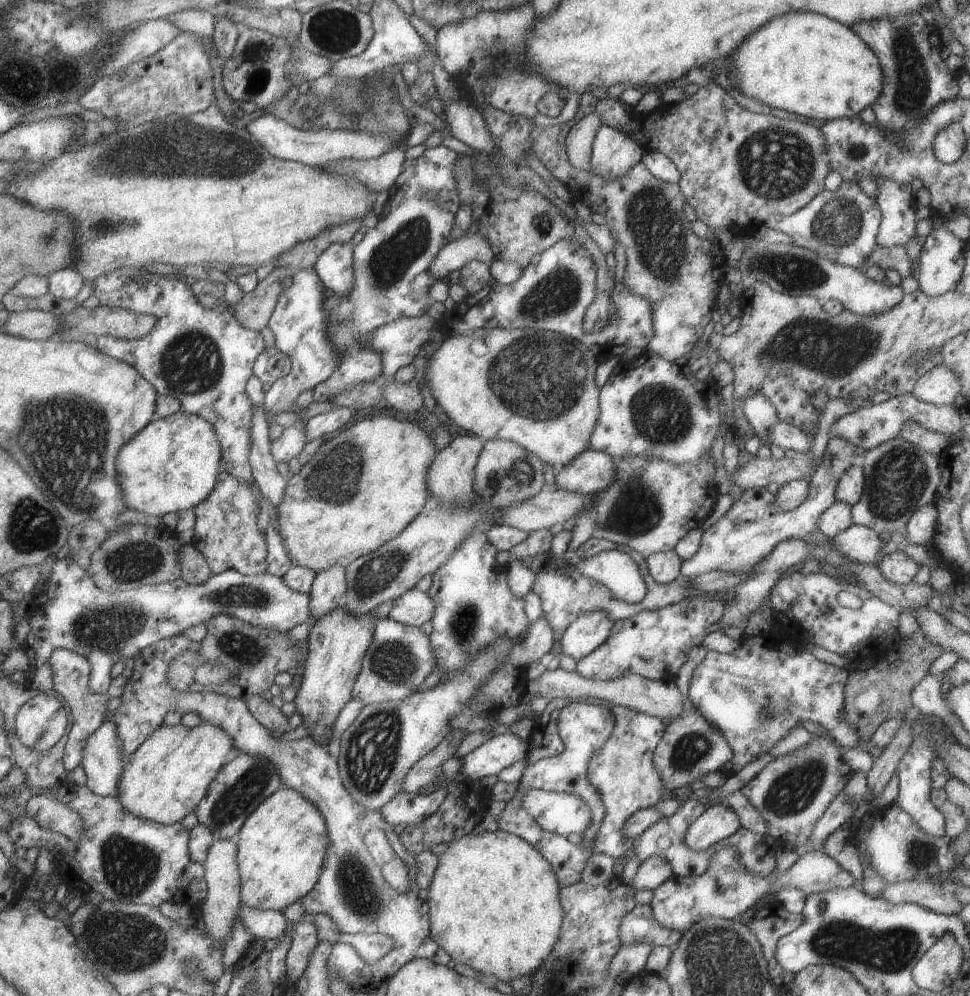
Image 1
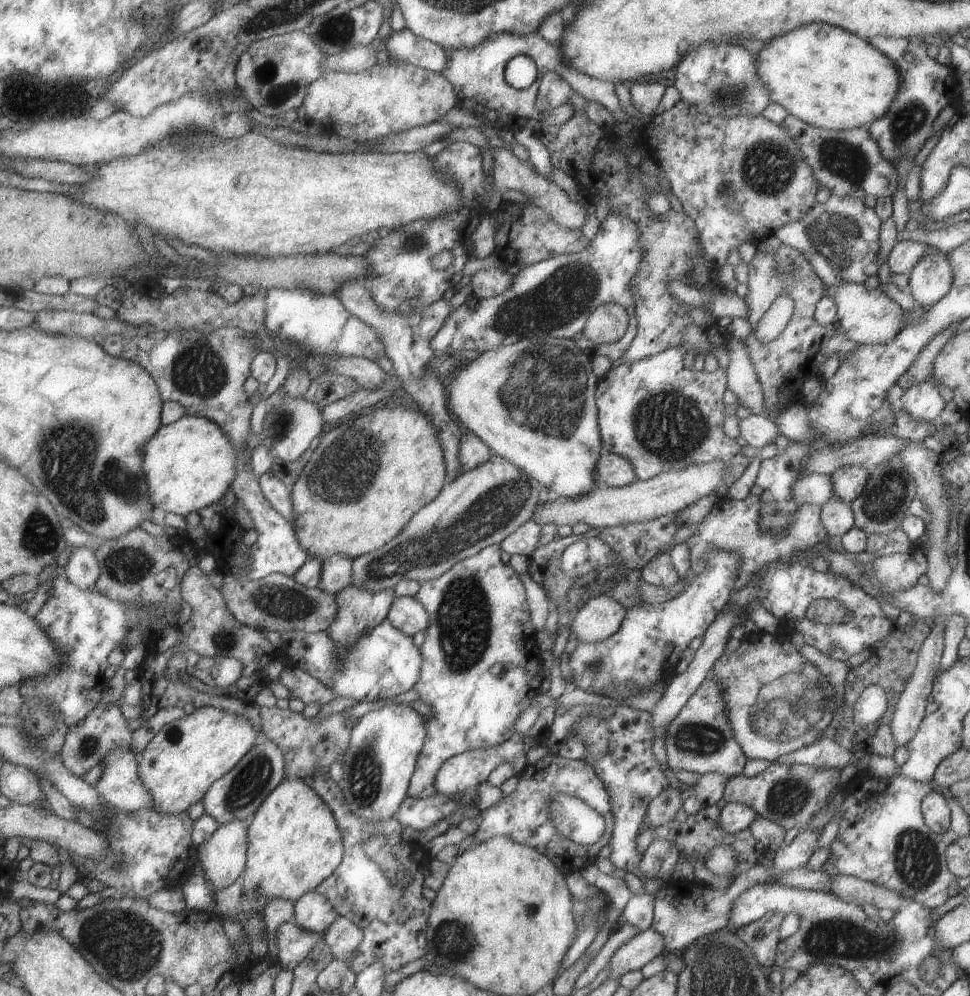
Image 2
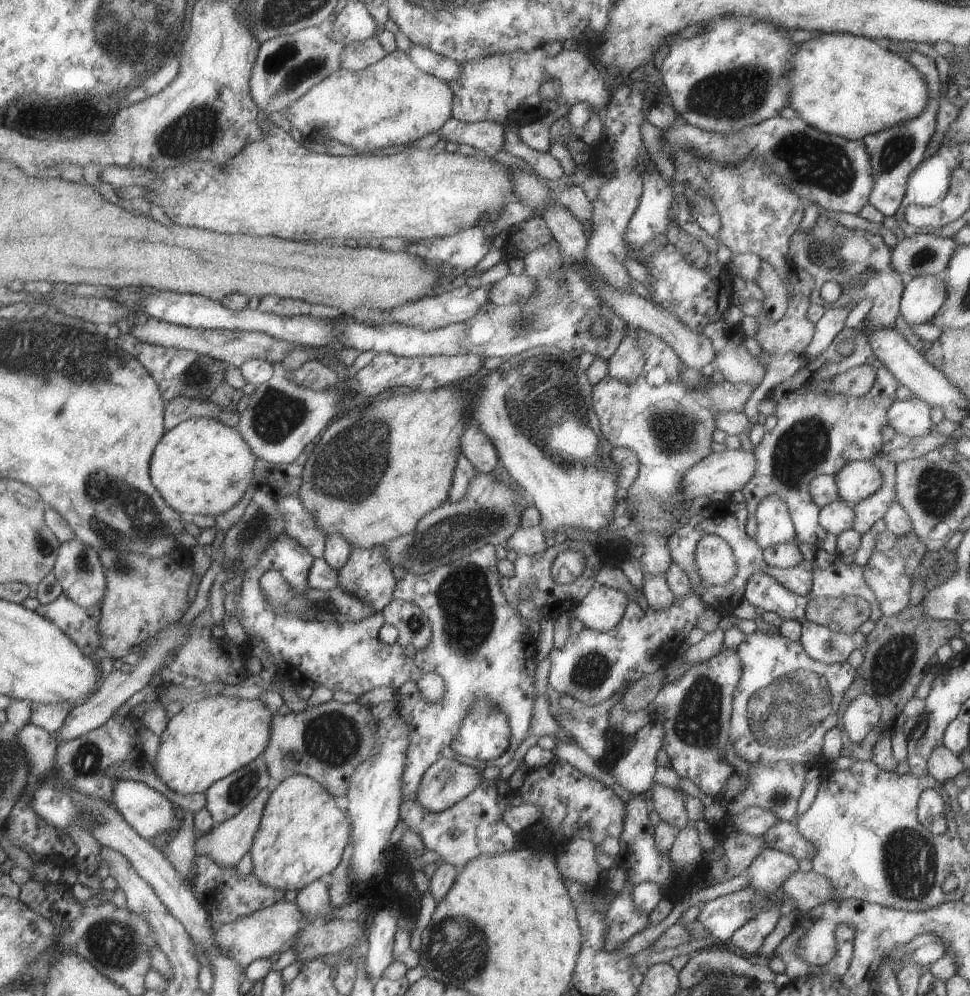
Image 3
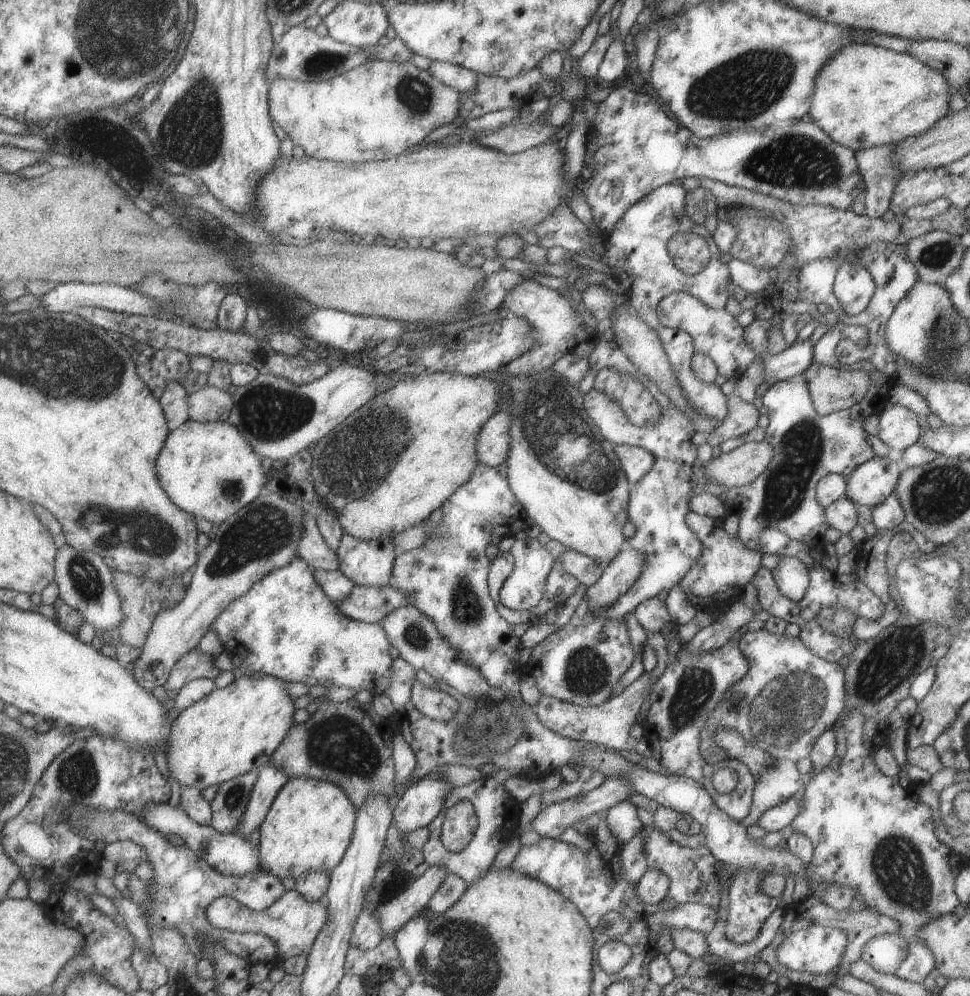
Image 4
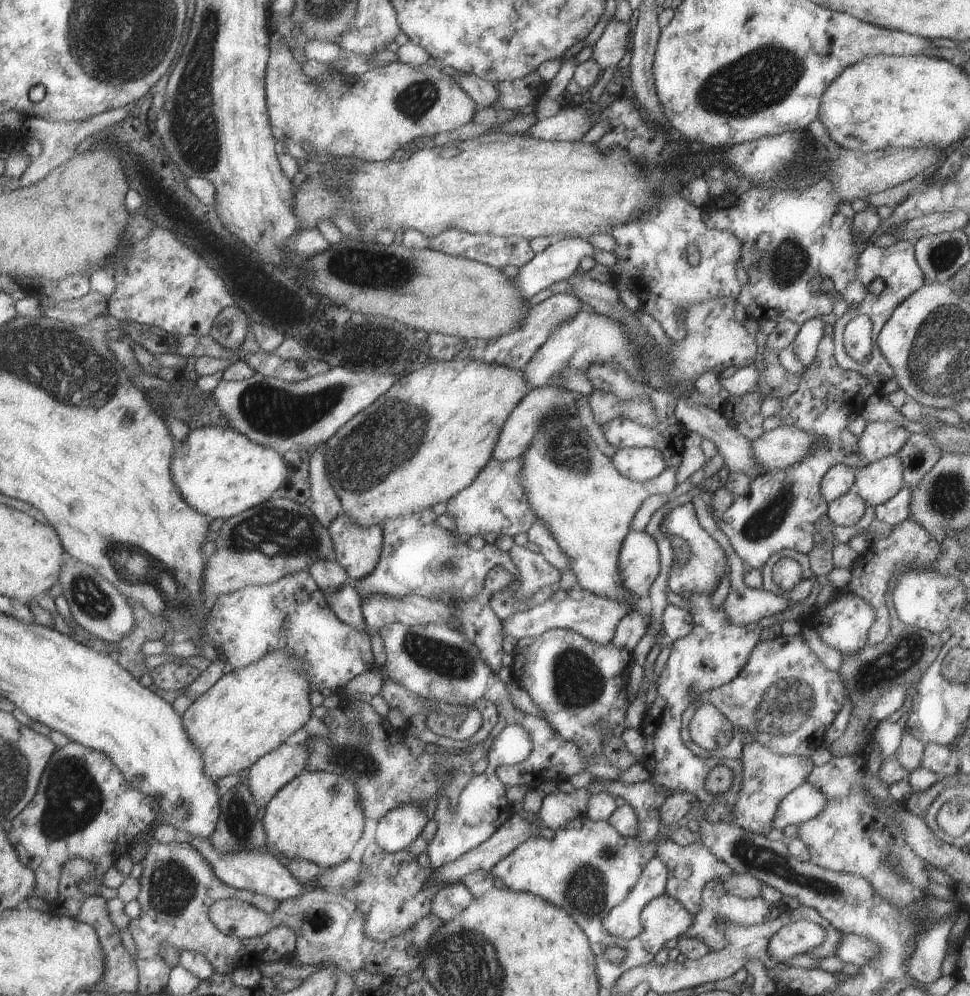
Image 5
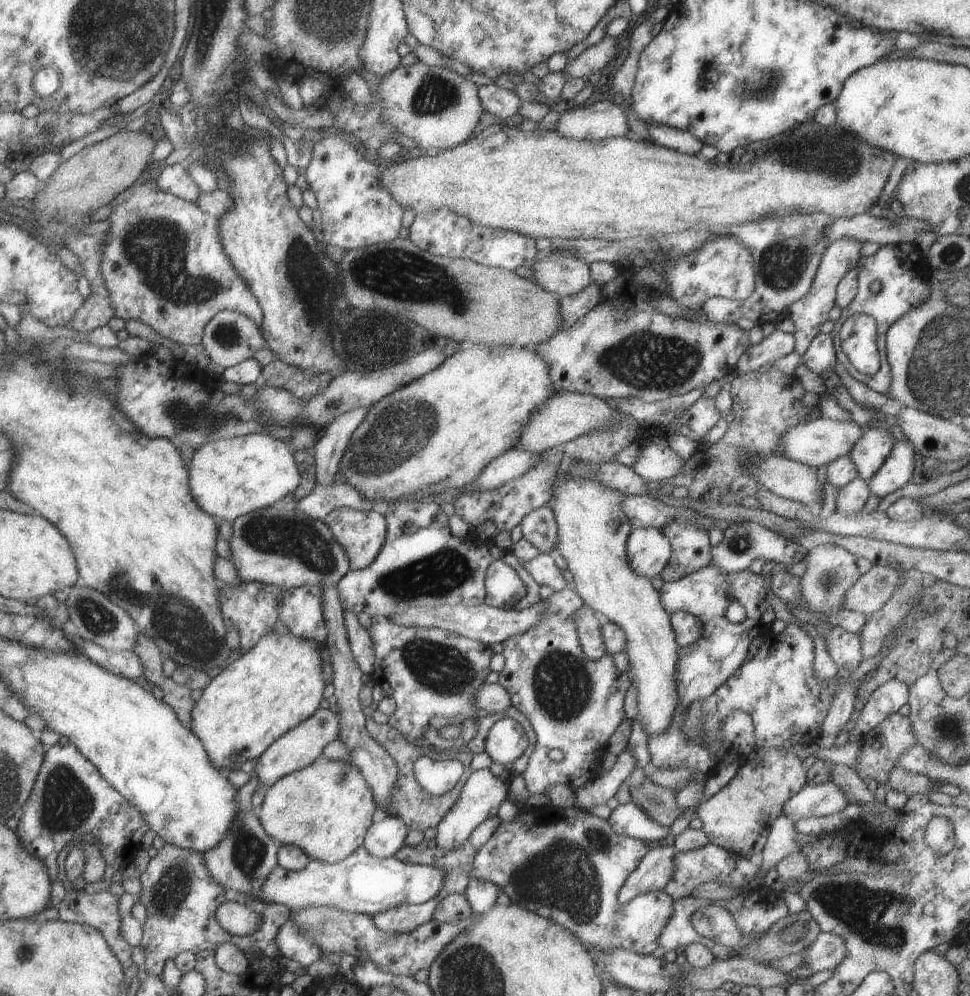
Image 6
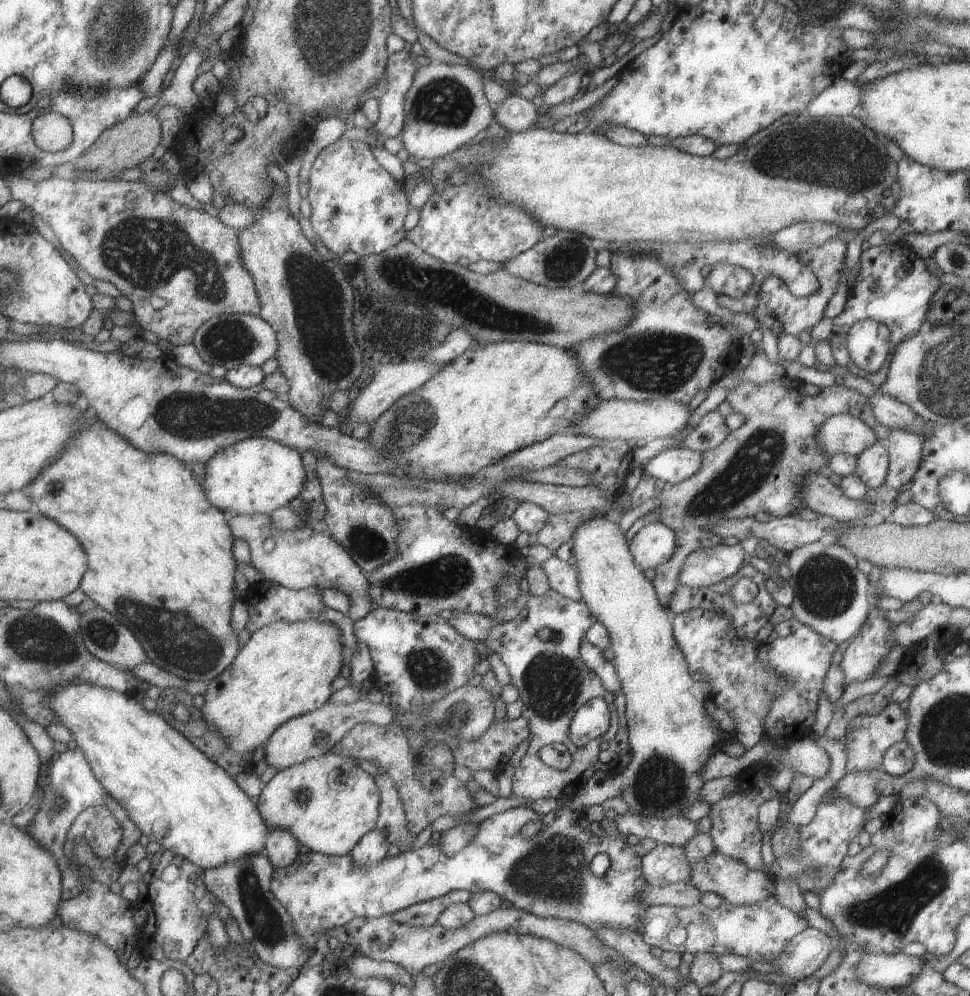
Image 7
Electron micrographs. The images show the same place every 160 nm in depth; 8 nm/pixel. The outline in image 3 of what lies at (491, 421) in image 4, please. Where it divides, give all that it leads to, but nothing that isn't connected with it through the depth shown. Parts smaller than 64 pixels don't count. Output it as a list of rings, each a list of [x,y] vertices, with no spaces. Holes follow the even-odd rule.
[[[475,424],[462,432],[460,450],[477,473],[491,473],[499,466],[497,450]]]

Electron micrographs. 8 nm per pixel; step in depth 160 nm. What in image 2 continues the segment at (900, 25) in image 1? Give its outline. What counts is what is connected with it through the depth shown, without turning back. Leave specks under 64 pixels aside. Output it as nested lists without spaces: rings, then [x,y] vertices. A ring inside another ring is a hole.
[[[879,35],[867,42],[893,63],[899,77],[890,107],[885,114],[868,124],[869,134],[877,141],[881,154],[894,166],[895,158],[907,151],[917,153],[920,144],[928,137],[937,113],[947,104],[945,78],[951,74],[951,70],[927,56],[927,44],[922,37]]]

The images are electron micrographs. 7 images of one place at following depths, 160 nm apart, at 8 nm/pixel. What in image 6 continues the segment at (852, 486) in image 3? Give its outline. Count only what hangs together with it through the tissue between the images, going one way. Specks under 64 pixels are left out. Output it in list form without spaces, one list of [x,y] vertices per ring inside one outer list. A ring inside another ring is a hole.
[[[895,442],[884,463],[866,480],[870,494],[881,499],[909,482],[914,470],[914,452],[909,442]]]

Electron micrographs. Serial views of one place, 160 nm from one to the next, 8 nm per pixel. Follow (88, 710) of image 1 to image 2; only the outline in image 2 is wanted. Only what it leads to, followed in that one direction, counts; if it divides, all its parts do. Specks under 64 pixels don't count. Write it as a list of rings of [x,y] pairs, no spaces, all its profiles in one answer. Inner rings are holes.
[[[99,703],[76,725],[68,727],[62,749],[58,754],[60,763],[73,776],[81,777],[89,768],[95,766],[95,764],[100,764],[105,753],[108,753],[111,749],[118,749],[119,747],[128,749],[132,732],[125,725],[125,718],[121,715],[119,706],[115,703]]]

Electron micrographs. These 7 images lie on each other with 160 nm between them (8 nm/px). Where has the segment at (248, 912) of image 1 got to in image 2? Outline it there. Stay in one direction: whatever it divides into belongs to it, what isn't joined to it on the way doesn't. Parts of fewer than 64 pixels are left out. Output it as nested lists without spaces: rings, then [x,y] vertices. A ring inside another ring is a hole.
[[[292,920],[280,923],[274,931],[277,945],[276,958],[285,970],[293,970],[300,960],[309,954],[309,950],[322,934],[315,934],[299,928]]]

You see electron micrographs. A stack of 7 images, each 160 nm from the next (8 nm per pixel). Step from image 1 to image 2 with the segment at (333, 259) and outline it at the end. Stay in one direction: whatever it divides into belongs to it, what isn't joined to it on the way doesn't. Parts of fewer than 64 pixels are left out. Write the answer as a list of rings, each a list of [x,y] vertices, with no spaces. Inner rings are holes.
[[[355,279],[345,281],[337,288],[335,296],[349,314],[356,316],[362,323],[379,333],[386,350],[386,357],[393,364],[391,373],[400,380],[400,388],[412,398],[419,411],[425,415],[425,418],[428,418],[436,430],[439,446],[443,451],[447,479],[461,474],[457,451],[462,434],[459,432],[459,426],[451,420],[452,416],[449,416],[449,412],[447,412],[444,381],[439,380],[435,373],[426,369],[434,357],[433,350],[430,350],[430,340],[452,311],[449,309],[448,302],[440,298],[427,306],[422,313],[411,316],[383,311],[374,305],[370,292],[367,292],[363,281]]]

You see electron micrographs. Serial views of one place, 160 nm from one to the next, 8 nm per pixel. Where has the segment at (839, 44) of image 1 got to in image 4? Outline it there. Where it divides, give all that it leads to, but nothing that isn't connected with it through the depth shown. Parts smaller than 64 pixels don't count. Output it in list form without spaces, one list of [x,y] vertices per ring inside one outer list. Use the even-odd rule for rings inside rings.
[[[851,43],[850,45],[845,45],[840,49],[837,49],[836,53],[832,54],[832,58],[829,57],[828,61],[824,65],[822,64],[820,71],[817,71],[817,74],[813,79],[813,84],[807,113],[809,113],[812,121],[821,128],[821,130],[824,130],[827,133],[827,136],[829,136],[831,140],[834,140],[839,145],[850,148],[853,152],[869,148],[870,146],[900,143],[907,137],[915,136],[916,134],[927,130],[931,125],[934,125],[934,122],[938,118],[944,117],[944,114],[949,112],[947,101],[951,94],[951,90],[946,85],[947,81],[940,72],[929,68],[927,65],[921,64],[919,60],[909,53],[898,53],[872,44]]]

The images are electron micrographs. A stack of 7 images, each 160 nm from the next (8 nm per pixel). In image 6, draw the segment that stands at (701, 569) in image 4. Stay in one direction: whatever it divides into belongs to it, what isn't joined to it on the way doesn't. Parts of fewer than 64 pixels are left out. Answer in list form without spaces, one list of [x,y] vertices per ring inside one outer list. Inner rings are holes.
[[[666,522],[659,530],[670,542],[667,564],[659,573],[663,582],[679,580],[711,563],[711,545],[707,531],[695,523]]]

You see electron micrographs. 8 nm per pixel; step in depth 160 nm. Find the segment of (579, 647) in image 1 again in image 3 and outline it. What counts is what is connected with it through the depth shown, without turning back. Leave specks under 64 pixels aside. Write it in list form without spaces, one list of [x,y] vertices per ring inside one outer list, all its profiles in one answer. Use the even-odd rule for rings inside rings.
[[[594,584],[572,611],[572,616],[591,630],[607,631],[621,620],[629,602],[621,590]]]

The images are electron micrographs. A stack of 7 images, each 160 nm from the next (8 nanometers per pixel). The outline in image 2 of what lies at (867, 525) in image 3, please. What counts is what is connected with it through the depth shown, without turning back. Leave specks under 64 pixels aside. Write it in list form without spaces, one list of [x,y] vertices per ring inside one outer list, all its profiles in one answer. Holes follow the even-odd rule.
[[[898,454],[876,464],[869,472],[865,488],[858,494],[850,505],[854,526],[859,530],[870,533],[888,533],[899,530],[901,521],[908,514],[907,508],[911,501],[916,498],[916,488],[913,479],[909,478],[904,462]]]

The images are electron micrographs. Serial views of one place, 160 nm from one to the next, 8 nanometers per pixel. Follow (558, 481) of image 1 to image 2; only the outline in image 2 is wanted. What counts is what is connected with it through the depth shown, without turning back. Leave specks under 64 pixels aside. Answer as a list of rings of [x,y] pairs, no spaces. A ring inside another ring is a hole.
[[[604,451],[597,457],[592,475],[595,483],[605,487],[622,487],[637,480],[625,457]]]

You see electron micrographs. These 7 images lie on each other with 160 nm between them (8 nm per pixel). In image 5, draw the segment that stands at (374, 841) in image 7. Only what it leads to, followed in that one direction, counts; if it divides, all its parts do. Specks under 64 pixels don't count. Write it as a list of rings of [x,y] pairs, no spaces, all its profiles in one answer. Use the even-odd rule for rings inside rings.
[[[407,801],[378,818],[374,841],[386,853],[401,851],[419,836],[427,821],[425,808],[421,808],[416,802]]]

